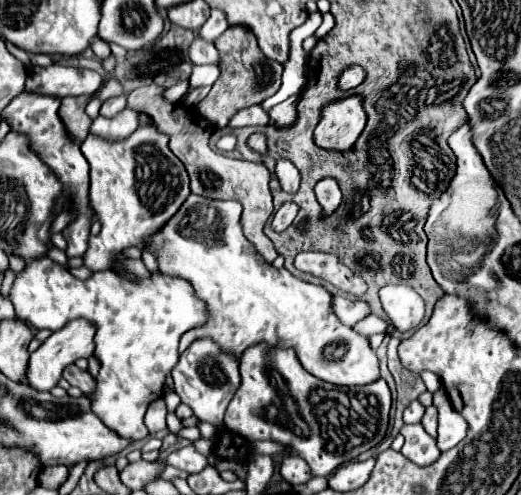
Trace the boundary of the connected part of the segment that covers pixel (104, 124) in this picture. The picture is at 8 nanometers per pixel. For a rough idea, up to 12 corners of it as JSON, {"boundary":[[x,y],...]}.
{"boundary":[[124,107],[112,119],[96,117],[90,131],[122,139],[138,125],[138,111]]}

